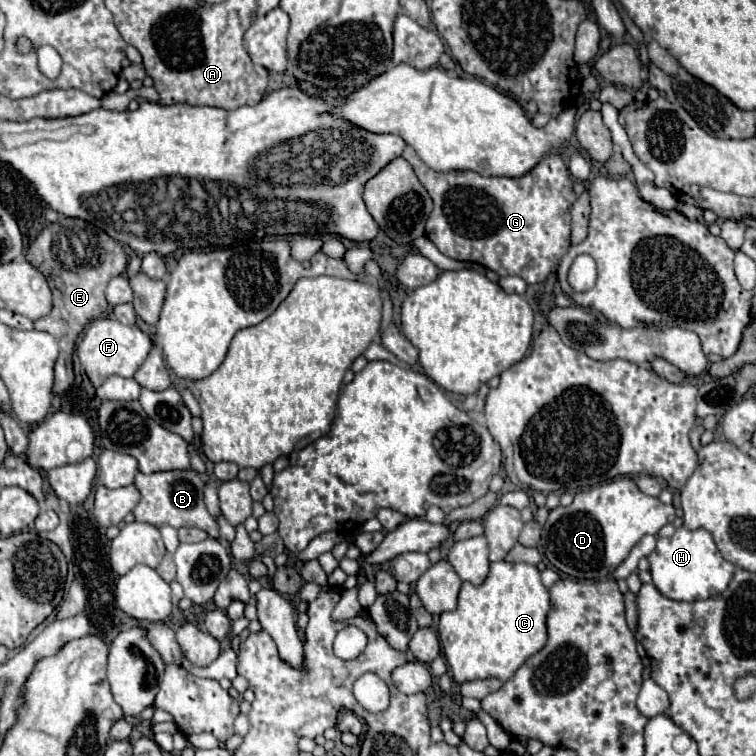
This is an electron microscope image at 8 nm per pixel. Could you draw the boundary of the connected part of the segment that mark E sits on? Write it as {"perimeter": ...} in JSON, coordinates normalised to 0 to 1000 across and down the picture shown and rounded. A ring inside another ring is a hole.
{"perimeter":[[[82,287],[77,295],[61,298],[58,306],[48,313],[48,319],[40,321],[34,343],[63,366],[71,390],[71,406],[66,417],[53,425],[53,433],[69,440],[79,454],[79,472],[71,485],[74,499],[71,520],[82,520],[98,504],[95,493],[98,454],[111,430],[116,430],[122,422],[132,419],[143,409],[140,401],[143,372],[167,358],[169,340],[164,335],[164,327],[130,300],[106,290]]]}

